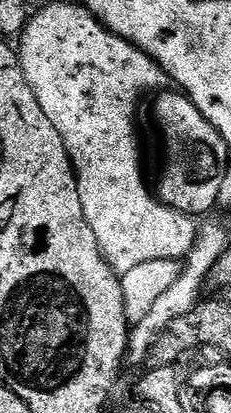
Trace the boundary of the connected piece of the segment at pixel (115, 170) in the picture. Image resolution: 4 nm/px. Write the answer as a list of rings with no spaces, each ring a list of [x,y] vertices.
[[[45,18],[32,19],[19,36],[23,73],[27,73],[27,85],[31,85],[43,113],[47,113],[51,125],[59,129],[63,145],[67,145],[69,160],[77,173],[79,201],[83,201],[87,225],[95,229],[95,241],[99,241],[103,257],[118,273],[145,261],[182,260],[197,243],[198,220],[171,209],[154,192],[153,195],[149,192],[145,175],[141,172],[141,147],[137,144],[137,102],[148,91],[156,92],[166,86],[165,70],[136,45],[108,31],[104,23]]]

